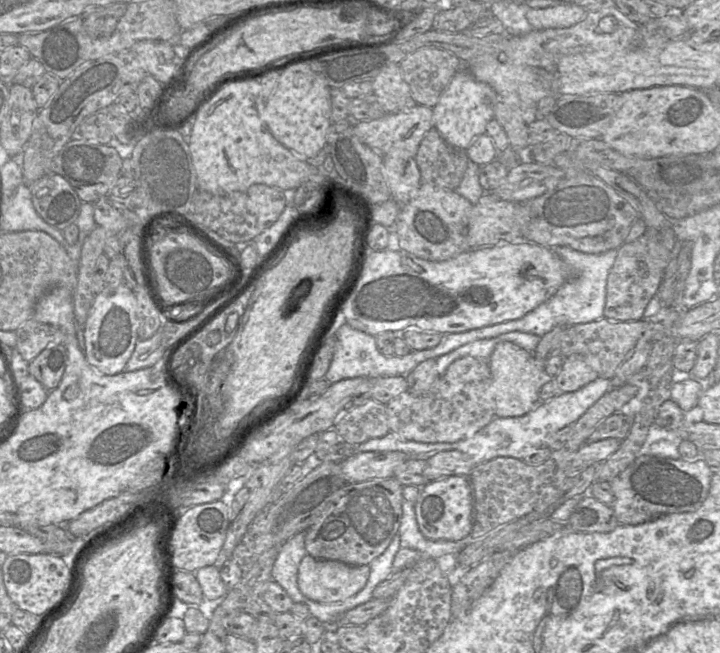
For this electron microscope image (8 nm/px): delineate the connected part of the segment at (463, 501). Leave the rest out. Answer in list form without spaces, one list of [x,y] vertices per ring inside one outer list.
[[[447,476],[420,487],[414,503],[416,520],[423,536],[431,540],[459,541],[468,538],[472,529],[472,489],[468,477]]]

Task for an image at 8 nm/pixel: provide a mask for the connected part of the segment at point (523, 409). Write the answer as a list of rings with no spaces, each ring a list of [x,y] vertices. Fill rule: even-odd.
[[[505,341],[497,344],[487,363],[492,375],[495,416],[500,418],[520,417],[533,410],[539,403],[540,388],[548,378],[543,367],[535,360],[533,353]]]

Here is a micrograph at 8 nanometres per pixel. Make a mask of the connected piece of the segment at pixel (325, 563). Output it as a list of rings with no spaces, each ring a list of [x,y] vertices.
[[[305,555],[297,572],[297,586],[310,600],[336,602],[362,590],[369,578],[369,565],[348,565],[336,560]]]

